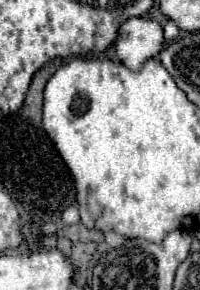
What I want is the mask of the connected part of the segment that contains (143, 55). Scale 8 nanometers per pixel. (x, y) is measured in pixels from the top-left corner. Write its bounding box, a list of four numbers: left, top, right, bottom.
[114,18,164,70]

